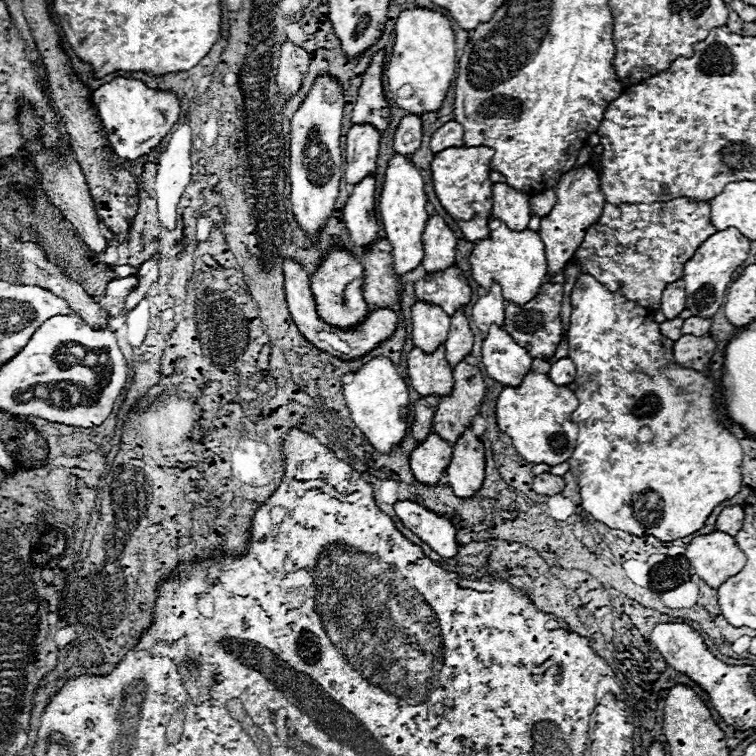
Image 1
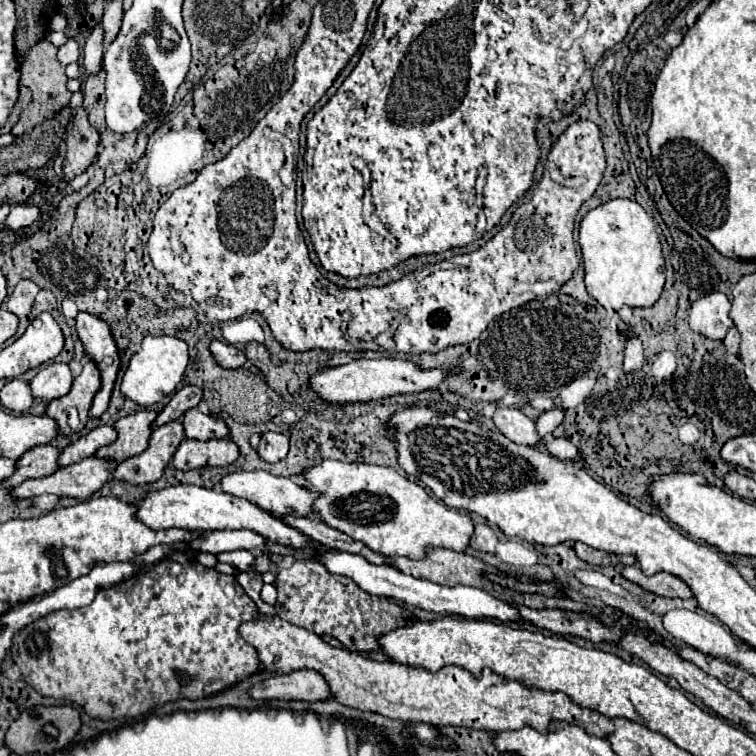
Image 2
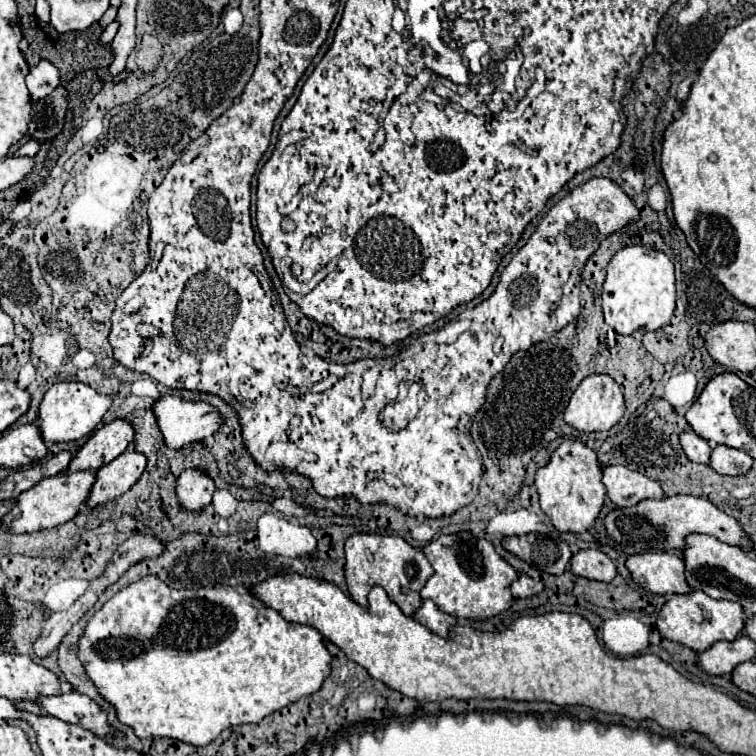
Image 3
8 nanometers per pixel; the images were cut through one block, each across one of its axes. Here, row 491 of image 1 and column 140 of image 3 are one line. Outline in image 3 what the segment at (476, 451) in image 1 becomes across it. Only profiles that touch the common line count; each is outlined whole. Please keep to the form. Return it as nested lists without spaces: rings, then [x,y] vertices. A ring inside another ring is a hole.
[[[128,448],[124,454],[120,454],[116,460],[104,464],[96,472],[96,482],[92,486],[88,506],[106,504],[122,494],[126,494],[142,476],[146,470],[146,456],[136,452],[134,448]]]

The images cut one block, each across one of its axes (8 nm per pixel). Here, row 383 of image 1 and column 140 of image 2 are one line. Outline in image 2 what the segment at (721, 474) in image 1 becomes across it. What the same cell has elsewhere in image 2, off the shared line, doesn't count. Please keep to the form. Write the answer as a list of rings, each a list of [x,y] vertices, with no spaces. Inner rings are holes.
[[[162,560],[156,566],[150,566],[144,574],[132,576],[126,582],[118,584],[116,588],[108,588],[108,590],[100,590],[96,594],[96,598],[92,600],[92,604],[84,606],[84,608],[76,608],[76,610],[56,610],[32,624],[28,624],[24,630],[20,630],[14,636],[14,644],[10,648],[10,656],[12,660],[18,664],[22,676],[28,680],[30,686],[34,686],[40,694],[44,696],[52,696],[52,698],[64,698],[70,702],[76,702],[78,706],[82,706],[90,716],[94,718],[102,718],[102,720],[110,720],[110,718],[128,718],[128,716],[138,716],[148,712],[150,708],[158,706],[158,704],[166,704],[178,698],[202,698],[202,696],[212,696],[222,692],[224,688],[252,676],[258,668],[260,668],[260,660],[256,656],[254,646],[250,646],[240,634],[238,634],[238,626],[246,620],[256,618],[258,608],[256,604],[250,600],[250,596],[242,590],[242,586],[238,584],[238,580],[234,576],[228,574],[220,574],[214,568],[206,568],[198,562],[176,562],[176,560]]]

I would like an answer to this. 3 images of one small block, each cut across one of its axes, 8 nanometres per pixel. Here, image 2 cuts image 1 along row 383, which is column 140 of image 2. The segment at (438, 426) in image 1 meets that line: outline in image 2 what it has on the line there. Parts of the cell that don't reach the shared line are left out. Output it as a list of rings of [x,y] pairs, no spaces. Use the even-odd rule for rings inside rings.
[[[174,420],[154,428],[148,448],[142,454],[120,462],[112,476],[128,484],[148,484],[160,480],[164,468],[168,466],[168,462],[172,460],[174,452],[178,450],[184,438],[186,436],[182,420]]]

